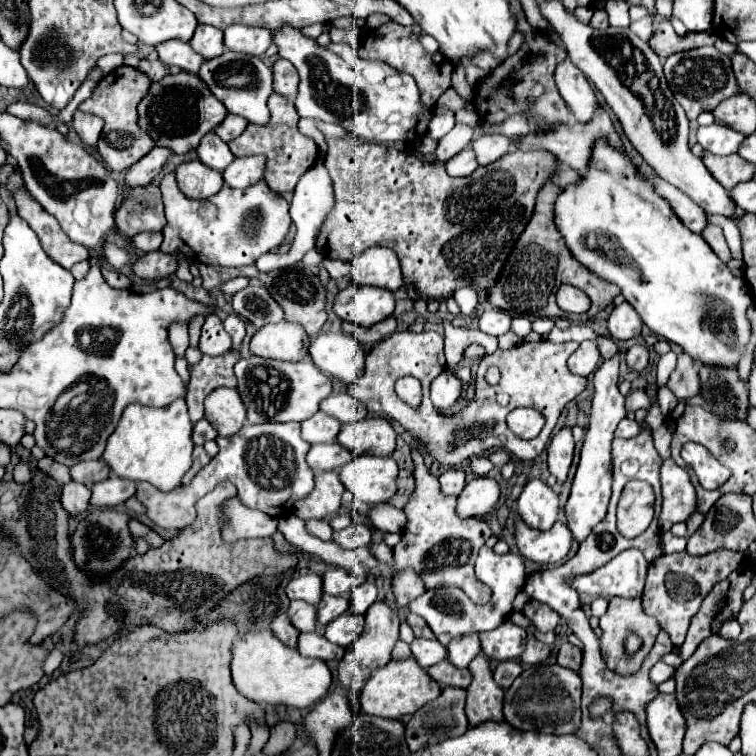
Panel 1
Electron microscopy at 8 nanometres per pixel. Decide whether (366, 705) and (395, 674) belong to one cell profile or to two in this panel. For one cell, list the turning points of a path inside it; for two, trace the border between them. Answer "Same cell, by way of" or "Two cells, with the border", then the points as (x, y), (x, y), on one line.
Same cell, by way of (384, 693)

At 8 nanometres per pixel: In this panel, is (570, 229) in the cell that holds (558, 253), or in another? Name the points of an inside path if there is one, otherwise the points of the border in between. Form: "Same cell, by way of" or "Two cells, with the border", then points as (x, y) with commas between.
Two cells, with the border (563, 191), (558, 196), (554, 208), (557, 229), (563, 236), (572, 256), (579, 263), (587, 267), (587, 269), (593, 271), (593, 273)

